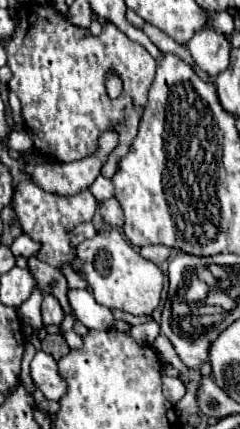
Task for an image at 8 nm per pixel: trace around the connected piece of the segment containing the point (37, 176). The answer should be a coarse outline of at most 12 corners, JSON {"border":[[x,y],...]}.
{"border":[[117,133],[95,155],[41,163],[33,181],[47,193],[77,195],[97,179]]}

